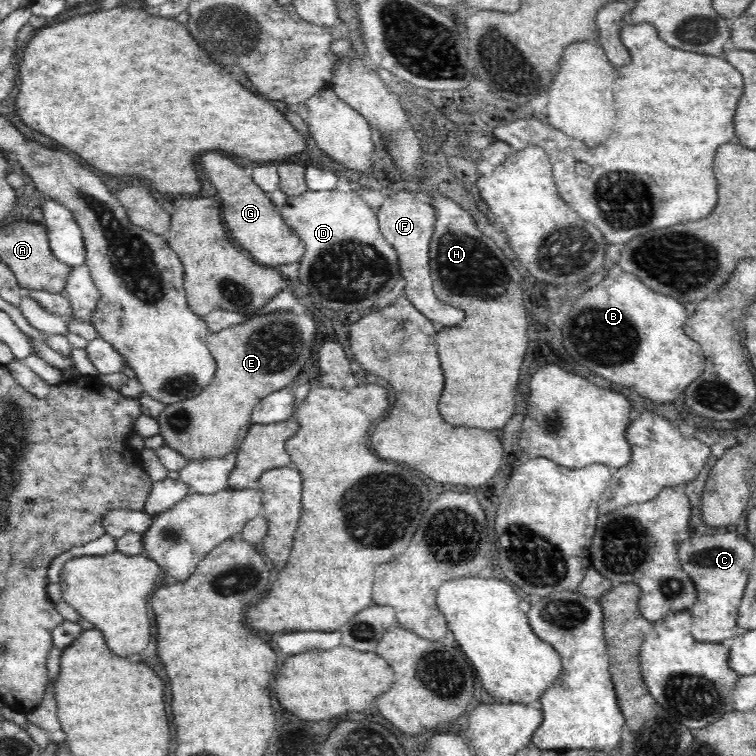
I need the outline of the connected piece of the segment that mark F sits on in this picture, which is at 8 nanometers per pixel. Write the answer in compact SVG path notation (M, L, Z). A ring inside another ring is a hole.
M398 192L388 196L377 214L380 232L398 255L401 276L406 280L404 295L411 305L432 322L440 322L444 327L456 327L465 314L459 308L440 302L433 291L431 268L429 267L429 243L432 238L435 214L432 205L422 195Z

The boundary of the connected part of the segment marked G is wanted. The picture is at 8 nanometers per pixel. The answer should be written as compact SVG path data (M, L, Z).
M216 152L198 156L198 164L202 166L204 174L208 176L208 180L218 193L222 221L230 238L236 241L239 249L248 251L256 263L265 265L267 268L277 264L296 262L302 258L304 246L300 246L298 236L284 224L280 212L276 210L269 196L240 166L236 166L230 158Z

